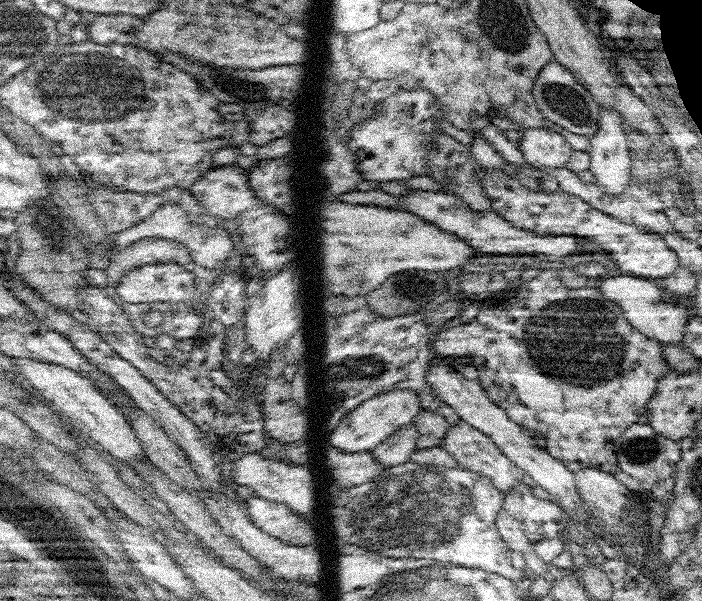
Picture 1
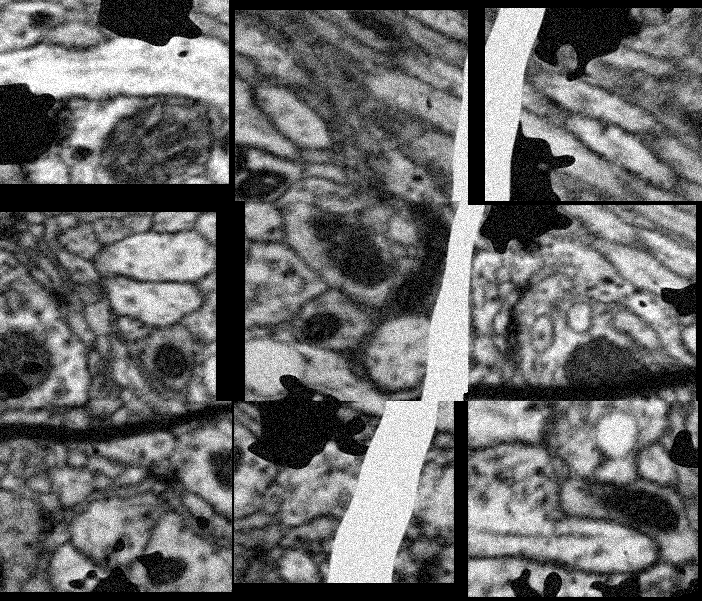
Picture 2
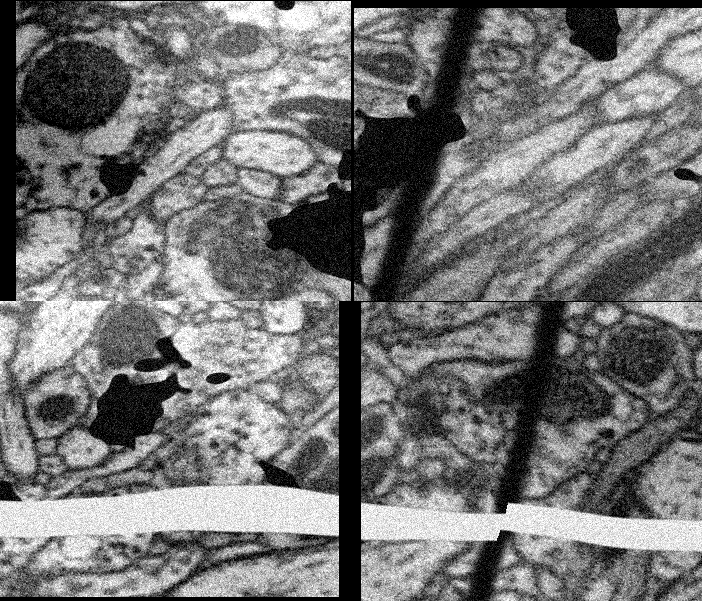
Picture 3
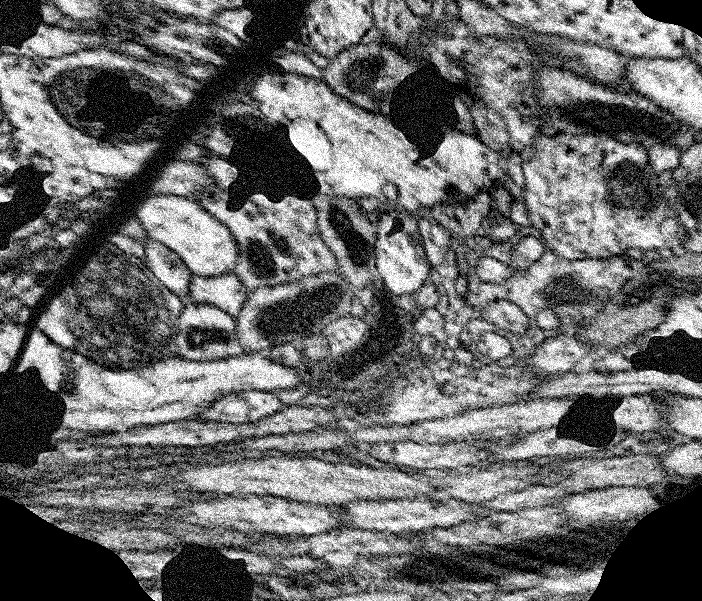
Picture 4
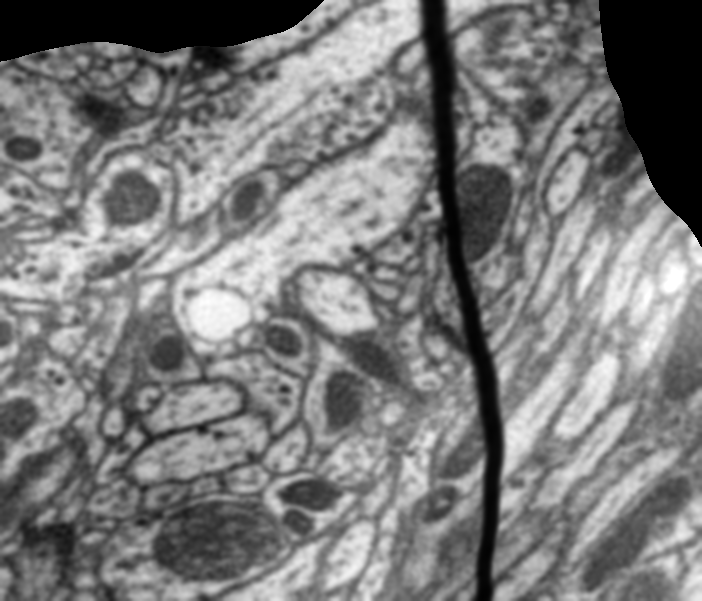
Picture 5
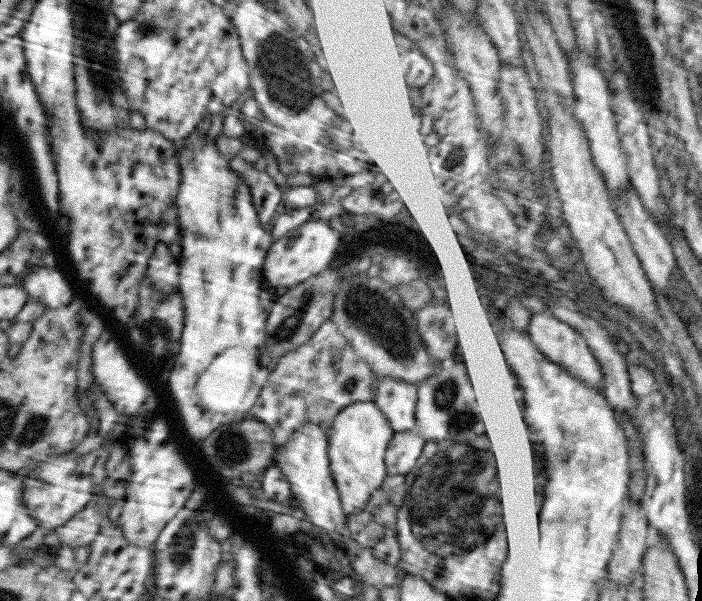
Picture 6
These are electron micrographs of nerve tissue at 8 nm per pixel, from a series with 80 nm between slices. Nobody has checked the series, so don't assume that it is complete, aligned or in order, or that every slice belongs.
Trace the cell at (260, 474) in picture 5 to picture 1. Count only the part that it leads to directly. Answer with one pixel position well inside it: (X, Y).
(399, 447)

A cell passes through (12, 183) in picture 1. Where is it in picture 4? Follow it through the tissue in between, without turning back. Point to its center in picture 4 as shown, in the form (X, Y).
(696, 319)

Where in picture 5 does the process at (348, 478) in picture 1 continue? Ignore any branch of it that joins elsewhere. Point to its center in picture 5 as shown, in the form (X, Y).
(287, 451)

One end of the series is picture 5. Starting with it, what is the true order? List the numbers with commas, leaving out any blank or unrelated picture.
5, 2, 6, 4, 3, 1

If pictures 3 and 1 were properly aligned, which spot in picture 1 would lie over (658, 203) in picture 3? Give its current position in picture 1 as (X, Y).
(1, 437)

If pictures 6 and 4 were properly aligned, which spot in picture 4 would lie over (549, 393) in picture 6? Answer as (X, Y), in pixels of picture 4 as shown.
(189, 382)

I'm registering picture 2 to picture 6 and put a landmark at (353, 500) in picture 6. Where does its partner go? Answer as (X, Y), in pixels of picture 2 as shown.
(119, 258)

